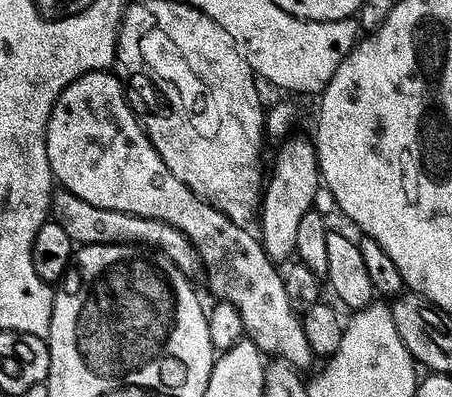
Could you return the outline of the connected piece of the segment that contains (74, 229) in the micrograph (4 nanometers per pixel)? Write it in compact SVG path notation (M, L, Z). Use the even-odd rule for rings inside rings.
M59 189L54 192L53 219L54 222L61 225L61 229L65 229L65 233L69 233L69 237L76 245L82 245L84 248L94 249L106 244L108 242L108 231L115 238L112 240L116 244L123 245L128 242L126 239L132 239L135 243L143 242L148 243L151 247L156 247L157 250L169 256L170 261L174 264L171 265L178 272L189 279L195 279L195 277L201 277L204 274L205 264L198 249L183 231L169 226L163 220L97 209L93 205L81 201L81 197L77 197L72 191L66 189Z

